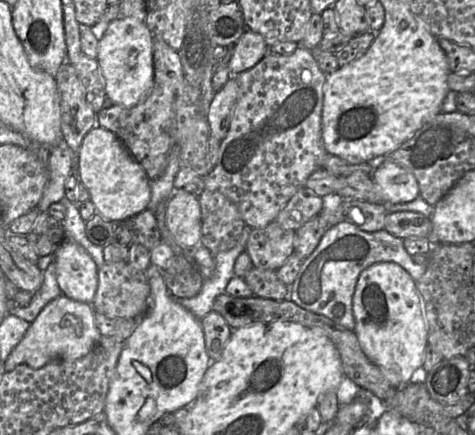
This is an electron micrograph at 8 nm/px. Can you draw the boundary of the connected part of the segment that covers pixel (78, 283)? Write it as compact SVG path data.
M64 238L53 253L56 280L66 297L91 304L98 287L98 267L86 250Z

